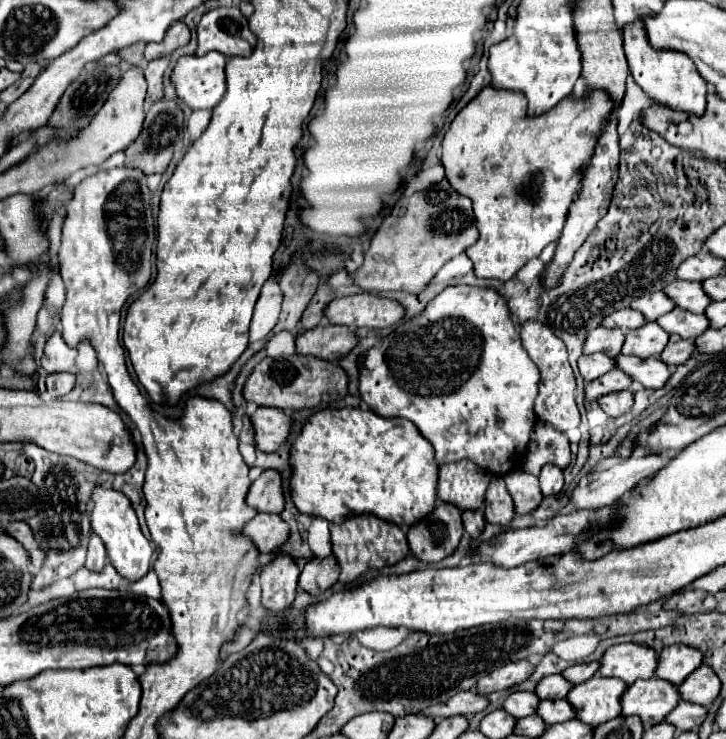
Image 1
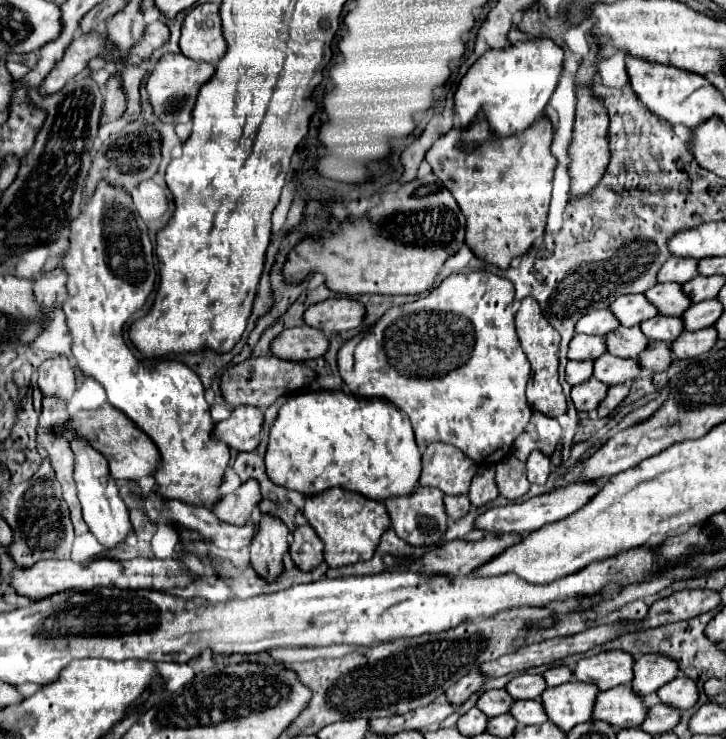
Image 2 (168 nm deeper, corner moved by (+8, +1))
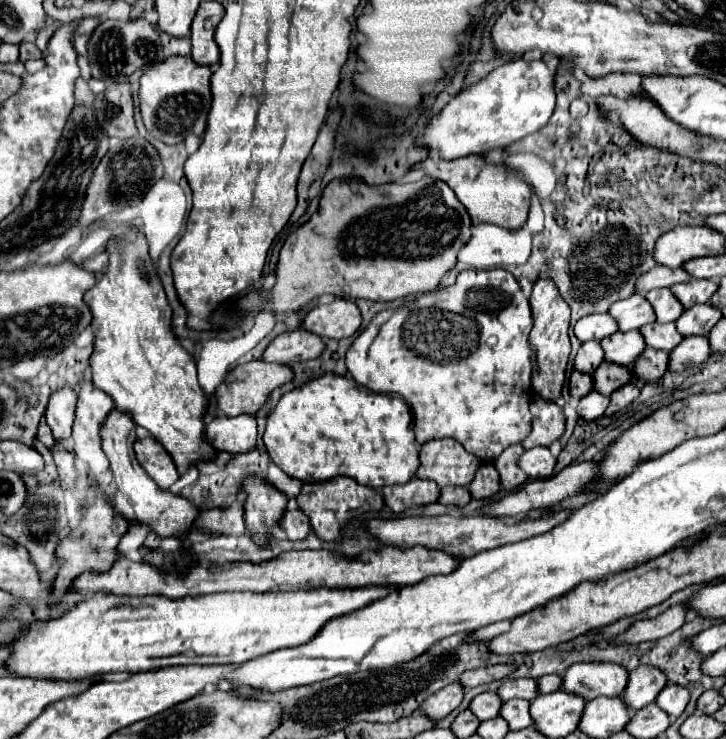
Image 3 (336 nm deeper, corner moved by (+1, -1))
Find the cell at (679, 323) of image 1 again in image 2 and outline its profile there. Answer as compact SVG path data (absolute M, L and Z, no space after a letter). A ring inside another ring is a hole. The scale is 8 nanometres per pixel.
M654 316L646 322L640 324L640 330L648 336L648 340L662 340L662 342L674 342L684 326L682 326L682 318L670 318L670 316Z

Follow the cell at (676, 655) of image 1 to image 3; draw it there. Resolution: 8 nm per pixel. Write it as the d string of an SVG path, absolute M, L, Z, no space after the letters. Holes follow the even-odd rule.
M641 664L641 668L629 672L629 684L627 684L623 700L631 712L637 712L649 702L653 702L665 686L667 686L665 674L661 674L659 668Z

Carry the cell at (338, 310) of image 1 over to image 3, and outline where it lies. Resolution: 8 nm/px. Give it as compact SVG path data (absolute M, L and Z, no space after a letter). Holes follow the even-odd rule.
M337 298L329 304L315 306L303 320L303 328L321 338L349 338L361 326L361 312L355 302Z

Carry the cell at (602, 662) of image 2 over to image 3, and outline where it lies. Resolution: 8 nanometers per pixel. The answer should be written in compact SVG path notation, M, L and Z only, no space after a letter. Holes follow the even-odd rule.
M573 664L563 674L563 688L567 692L579 694L585 700L597 696L621 696L629 680L627 668L621 664Z

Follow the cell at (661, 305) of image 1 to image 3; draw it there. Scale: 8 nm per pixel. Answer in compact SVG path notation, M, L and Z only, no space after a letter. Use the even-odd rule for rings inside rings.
M635 292L631 298L619 300L609 308L609 314L617 320L619 330L639 330L645 324L655 322L655 312L643 294Z

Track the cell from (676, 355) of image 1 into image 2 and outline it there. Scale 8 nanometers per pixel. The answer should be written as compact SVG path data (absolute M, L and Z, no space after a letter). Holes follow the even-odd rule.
M650 342L648 348L638 356L640 368L652 370L652 372L664 372L672 364L670 344L666 342Z

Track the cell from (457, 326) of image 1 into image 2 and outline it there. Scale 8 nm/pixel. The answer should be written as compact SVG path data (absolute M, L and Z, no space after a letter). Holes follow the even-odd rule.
M478 270L478 272L458 272L458 274L450 274L446 280L440 282L440 286L436 286L428 296L418 298L414 302L402 304L402 306L394 306L390 308L368 332L366 336L356 344L356 350L352 348L352 340L346 342L340 350L338 350L338 370L342 380L348 384L348 388L354 394L360 396L376 396L376 398L386 398L388 402L392 402L396 408L404 410L412 422L414 428L414 436L416 436L416 444L420 446L420 450L424 450L430 442L450 442L452 446L458 446L468 458L472 458L474 462L482 464L488 460L478 460L478 458L504 458L508 454L514 444L514 440L518 438L518 434L522 434L522 430L526 428L530 416L532 416L532 408L526 402L526 382L530 378L530 362L524 356L516 330L514 330L514 312L512 312L512 302L514 302L514 284L494 272L486 272L486 270Z

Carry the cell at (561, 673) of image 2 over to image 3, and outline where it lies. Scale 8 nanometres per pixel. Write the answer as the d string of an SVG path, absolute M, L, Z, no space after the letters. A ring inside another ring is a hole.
M547 674L547 676L539 678L539 680L537 680L537 684L539 684L541 694L555 692L555 690L559 690L559 688L561 688L561 676L559 676L559 674Z

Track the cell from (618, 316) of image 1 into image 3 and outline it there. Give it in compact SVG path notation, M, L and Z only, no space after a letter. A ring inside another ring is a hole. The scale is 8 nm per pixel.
M593 314L593 316L585 316L575 324L575 336L581 342L587 340L603 340L605 336L611 336L613 332L617 332L617 322L609 316L609 314Z

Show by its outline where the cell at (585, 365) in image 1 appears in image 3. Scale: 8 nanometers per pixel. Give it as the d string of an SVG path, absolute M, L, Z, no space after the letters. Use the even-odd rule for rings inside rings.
M573 370L571 372L571 378L569 378L569 392L575 400L583 398L585 394L589 394L593 390L593 378L591 374L585 374L585 372L577 372Z

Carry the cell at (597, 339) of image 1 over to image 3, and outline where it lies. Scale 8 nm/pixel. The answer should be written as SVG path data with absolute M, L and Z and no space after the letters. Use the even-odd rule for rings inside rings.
M583 342L577 356L575 356L575 368L579 372L593 372L603 362L603 352L599 342Z

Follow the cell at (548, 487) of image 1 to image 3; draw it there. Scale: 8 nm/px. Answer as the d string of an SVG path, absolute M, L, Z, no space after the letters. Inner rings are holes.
M531 448L523 452L523 456L519 458L519 466L531 478L545 478L553 474L555 456L549 452L549 448Z

